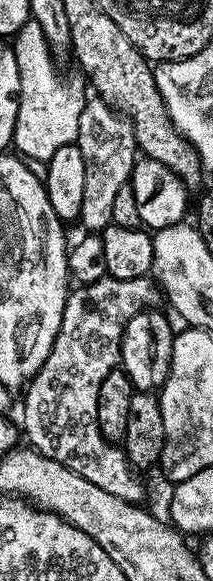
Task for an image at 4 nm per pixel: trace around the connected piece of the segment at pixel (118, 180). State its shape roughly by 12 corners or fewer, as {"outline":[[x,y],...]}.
{"outline":[[88,99],[75,143],[85,158],[78,223],[99,234],[137,159],[131,121]]}

